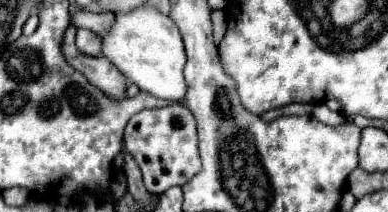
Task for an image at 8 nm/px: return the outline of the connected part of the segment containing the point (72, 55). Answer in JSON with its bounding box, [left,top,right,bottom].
[63,25,127,101]

